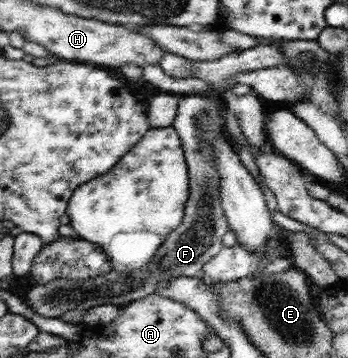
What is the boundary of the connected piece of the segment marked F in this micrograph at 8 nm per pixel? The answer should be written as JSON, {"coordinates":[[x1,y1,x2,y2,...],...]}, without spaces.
{"coordinates":[[181,95,178,114,173,125,177,127,177,131,181,135,182,144,185,147,186,161,189,163,190,198,186,203,185,215,180,226,177,226,166,237,166,240,160,245,156,254,154,254,146,264,142,264,142,266,138,266,138,268,130,268,130,270,118,270,112,267,112,270,88,276,88,278,72,279,62,277,54,278,54,280,42,284,36,283,26,290,24,297,21,299,21,301,24,302,24,307,28,307,28,309,32,311,32,315,38,315,46,319,62,318,66,312,76,310,76,308,88,310,95,306,106,305,123,307,127,303,160,292,160,290,172,280,177,280,177,278,180,277,192,278,196,275,201,275,204,266,223,249,223,236,229,228,229,222,225,217,220,202,218,171,215,169,214,155,212,155,211,152,210,141,207,140,211,135,216,134,218,130,223,128,224,116,224,109,216,107,216,101,210,98,206,100,204,97]]}

